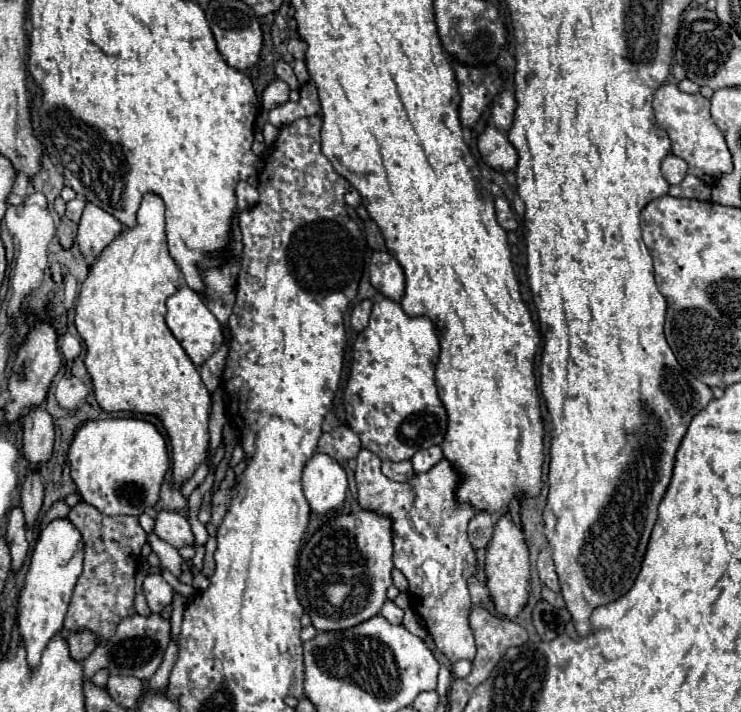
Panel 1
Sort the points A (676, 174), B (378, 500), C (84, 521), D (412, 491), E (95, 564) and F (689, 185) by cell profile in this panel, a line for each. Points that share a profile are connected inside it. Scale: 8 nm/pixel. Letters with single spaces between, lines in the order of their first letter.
A
B D
C E
F

